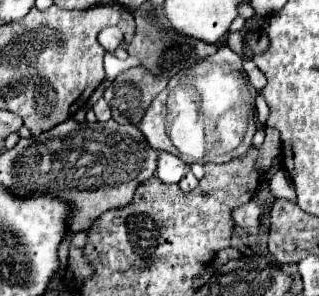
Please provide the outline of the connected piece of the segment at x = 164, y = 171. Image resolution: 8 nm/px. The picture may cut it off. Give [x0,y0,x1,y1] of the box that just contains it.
[156,151,186,185]

